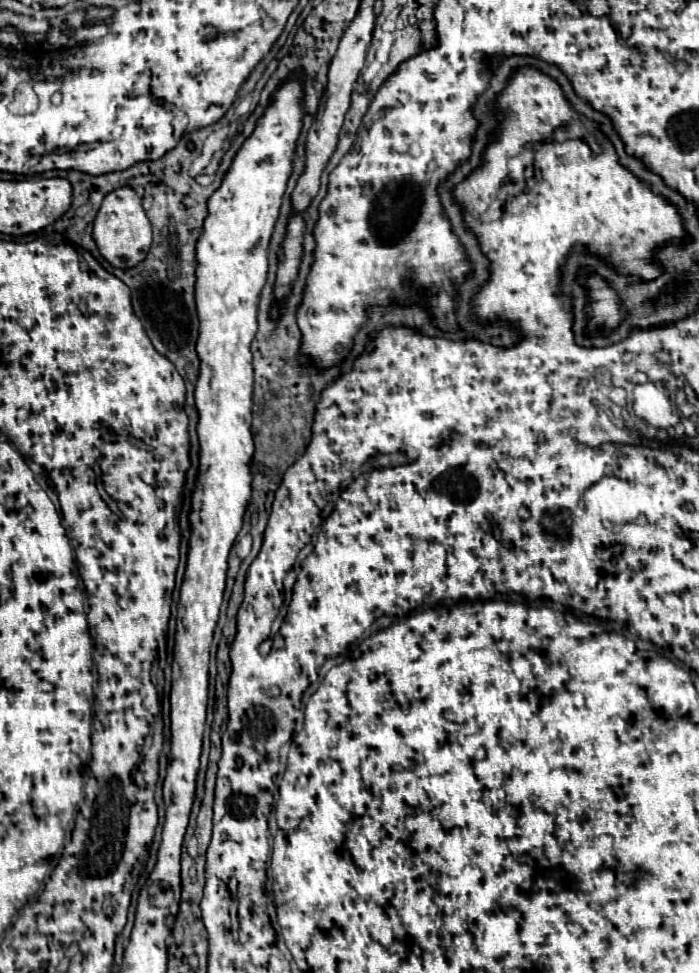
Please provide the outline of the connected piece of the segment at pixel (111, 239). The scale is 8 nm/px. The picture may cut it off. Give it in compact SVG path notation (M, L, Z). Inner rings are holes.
M117 188L113 194L105 196L97 220L93 222L93 240L101 256L115 268L131 268L147 256L151 248L151 224L131 188Z

